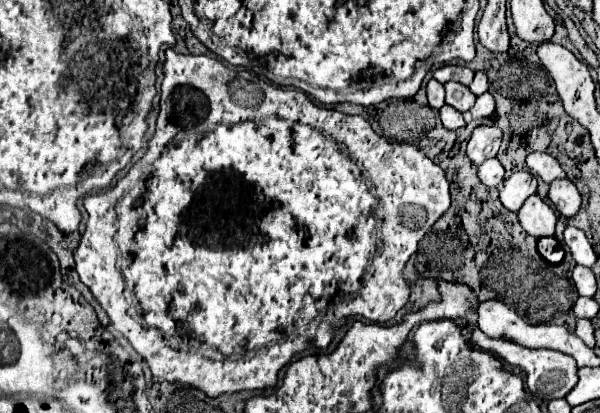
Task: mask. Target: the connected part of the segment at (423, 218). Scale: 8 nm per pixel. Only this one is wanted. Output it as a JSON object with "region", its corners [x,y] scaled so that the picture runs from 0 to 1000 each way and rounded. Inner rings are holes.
{"region":[[[280,116],[277,150],[273,150],[273,194],[270,194],[260,329],[250,339],[247,368],[213,412],[213,421],[203,436],[193,441],[193,450],[187,460],[180,460],[180,470],[153,470],[153,475],[140,479],[140,504],[147,513],[147,542],[143,542],[143,557],[123,610],[123,634],[127,634],[127,659],[130,659],[133,678],[150,697],[157,722],[177,751],[190,794],[197,804],[203,804],[213,823],[220,823],[220,814],[227,814],[223,847],[247,877],[253,910],[280,920],[280,925],[303,925],[310,935],[343,949],[347,959],[390,954],[400,944],[433,944],[443,935],[457,935],[463,896],[483,877],[487,857],[507,847],[513,838],[513,828],[523,823],[523,833],[530,843],[543,843],[553,823],[553,799],[517,799],[517,814],[513,814],[513,794],[517,794],[513,785],[520,775],[527,775],[527,765],[533,755],[547,751],[550,726],[557,717],[580,712],[577,726],[567,726],[567,746],[553,741],[553,760],[557,765],[567,760],[567,770],[553,770],[553,785],[573,785],[570,775],[580,775],[587,760],[617,770],[630,785],[640,785],[650,770],[657,770],[657,760],[677,738],[680,712],[683,712],[683,697],[670,678],[667,659],[670,659],[677,630],[697,605],[697,586],[703,581],[703,571],[747,508],[747,499],[750,499],[750,465],[747,465],[747,436],[743,436],[737,407],[730,397],[723,397],[717,383],[710,383],[693,354],[650,344],[650,339],[630,329],[603,281],[580,281],[580,276],[570,276],[553,262],[530,262],[507,223],[447,203],[417,169],[387,174],[387,165],[377,165],[377,155],[370,155],[360,140],[297,131],[293,121]],[[377,271],[380,271],[380,291],[413,291],[413,295],[380,300],[380,291],[377,291],[370,300]],[[320,300],[353,300],[353,305],[347,305],[347,315],[330,329],[310,329],[310,324],[287,329],[287,320],[313,320],[313,310],[320,310]],[[590,387],[600,387],[600,397],[607,397],[607,402],[600,402]],[[613,436],[620,446],[620,465],[627,465],[627,475],[633,475],[633,494],[630,494],[630,479],[617,465]],[[630,499],[633,499],[637,528],[627,523]],[[623,610],[627,610],[627,620],[623,620],[623,663],[620,663],[617,625]],[[300,823],[327,823],[335,833],[323,833],[320,843],[293,843],[293,838],[280,843],[280,833],[300,833]]]}

